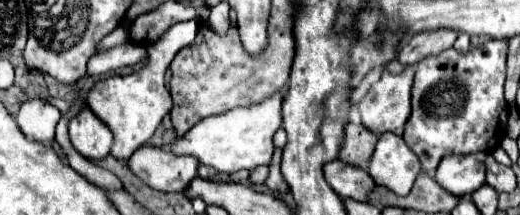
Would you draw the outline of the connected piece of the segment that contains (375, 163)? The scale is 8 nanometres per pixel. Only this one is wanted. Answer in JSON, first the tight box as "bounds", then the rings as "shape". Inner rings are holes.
{"bounds":[369,133,419,197],"shape":[[[383,133],[369,163],[369,175],[375,185],[383,185],[395,195],[405,197],[419,175],[419,159],[407,149],[399,135]]]}

